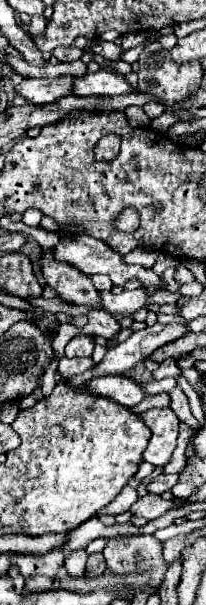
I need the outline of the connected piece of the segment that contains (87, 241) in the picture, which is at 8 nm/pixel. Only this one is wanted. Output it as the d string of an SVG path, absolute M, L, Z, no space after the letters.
M87 234L79 236L79 240L71 240L71 236L59 236L59 244L53 248L53 254L55 254L55 260L73 264L73 266L75 266L79 272L83 272L85 276L95 276L95 274L105 274L105 276L109 276L115 286L123 286L123 284L125 284L127 280L131 280L131 278L141 278L143 286L159 286L159 288L167 286L171 292L177 292L179 286L181 286L179 282L175 282L175 268L165 270L163 280L159 280L159 276L157 276L153 270L145 270L143 266L129 266L129 264L125 264L119 252L111 250L105 242L95 240L93 236L87 236Z

